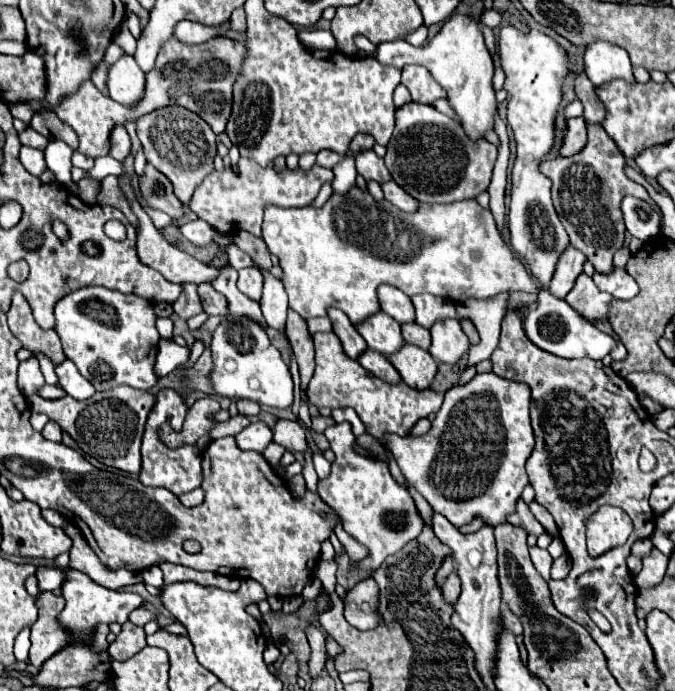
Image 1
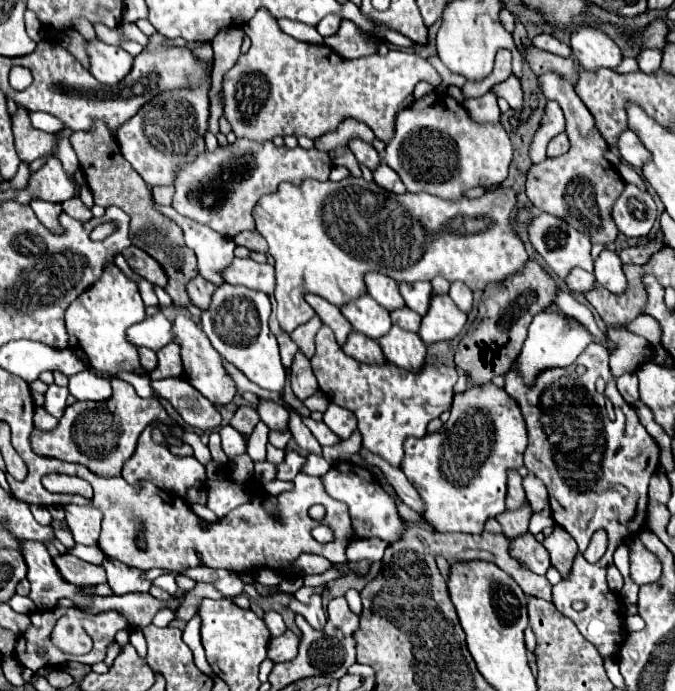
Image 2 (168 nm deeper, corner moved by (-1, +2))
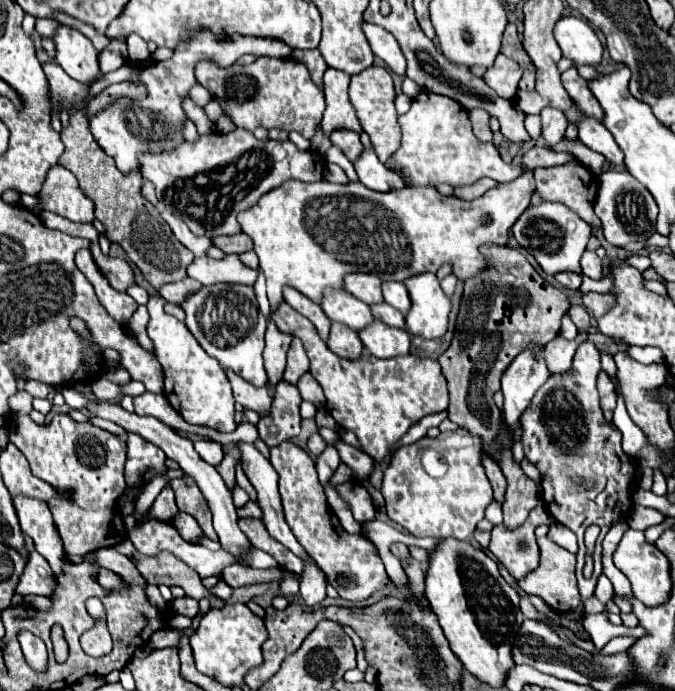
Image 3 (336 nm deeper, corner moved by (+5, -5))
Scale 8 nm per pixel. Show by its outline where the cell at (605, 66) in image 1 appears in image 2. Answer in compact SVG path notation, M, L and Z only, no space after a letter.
M578 27L572 33L574 57L586 71L596 71L600 67L618 67L622 63L620 47L600 29Z

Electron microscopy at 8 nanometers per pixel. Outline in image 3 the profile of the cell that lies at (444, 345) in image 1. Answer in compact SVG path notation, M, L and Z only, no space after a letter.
M424 272L406 278L404 286L410 294L410 312L406 314L406 330L422 338L440 338L448 330L450 300L442 292L436 274Z

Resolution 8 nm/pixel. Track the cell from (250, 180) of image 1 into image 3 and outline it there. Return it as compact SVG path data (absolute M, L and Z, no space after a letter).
M236 128L230 134L198 136L196 142L182 142L170 152L140 154L140 174L156 188L158 200L198 236L238 234L236 216L258 202L258 198L286 180L318 182L326 160L314 150L298 150L290 140L258 140L252 132Z

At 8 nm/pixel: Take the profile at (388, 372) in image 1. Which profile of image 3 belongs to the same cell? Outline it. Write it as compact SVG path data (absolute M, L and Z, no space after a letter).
M332 322L330 326L330 336L328 336L328 348L342 356L342 358L358 358L364 350L358 334L354 330L350 330L346 324L340 324L340 322Z

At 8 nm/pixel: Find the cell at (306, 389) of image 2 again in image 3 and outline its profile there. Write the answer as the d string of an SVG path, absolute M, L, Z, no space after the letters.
M278 382L270 412L262 414L256 428L260 438L272 448L300 434L300 392L288 382Z

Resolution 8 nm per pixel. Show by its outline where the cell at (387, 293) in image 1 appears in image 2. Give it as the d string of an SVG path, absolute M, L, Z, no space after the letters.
M368 273L366 275L366 287L374 301L378 301L388 311L402 309L406 303L398 291L398 283L390 277L384 277L380 273Z

